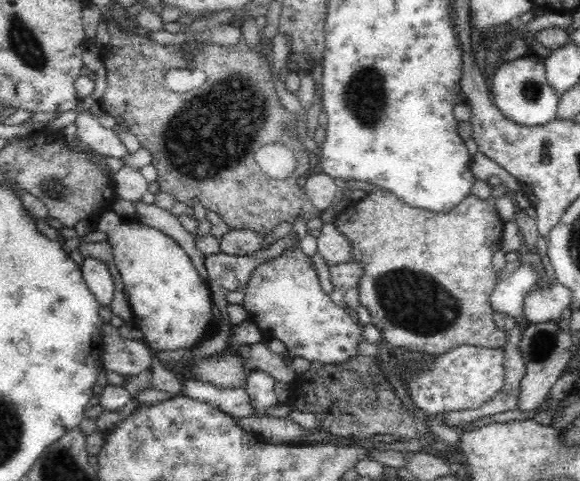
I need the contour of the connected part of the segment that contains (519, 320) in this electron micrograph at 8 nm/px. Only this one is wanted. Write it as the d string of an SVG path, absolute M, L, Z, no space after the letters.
M521 265L507 279L499 282L489 295L491 312L512 317L516 321L515 326L521 332L521 337L530 325L524 318L524 299L535 287L535 277L537 273L533 265Z

